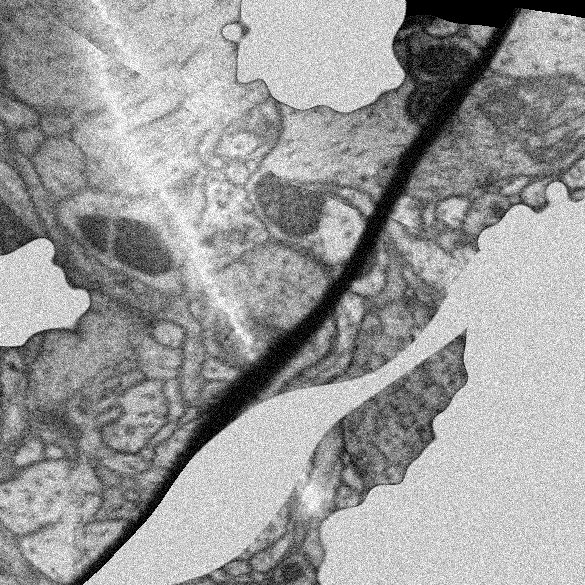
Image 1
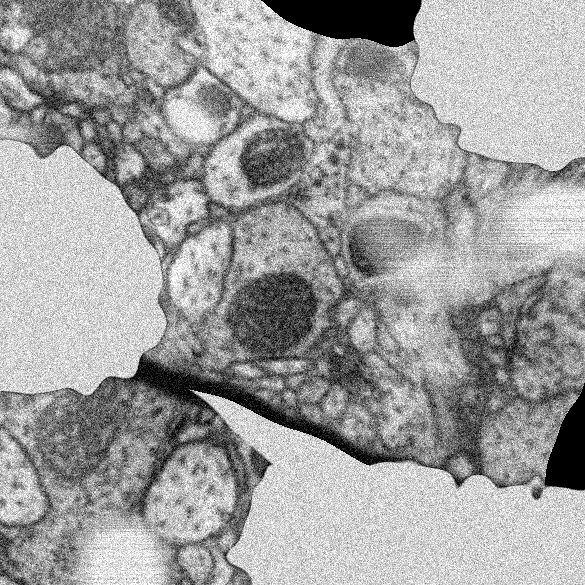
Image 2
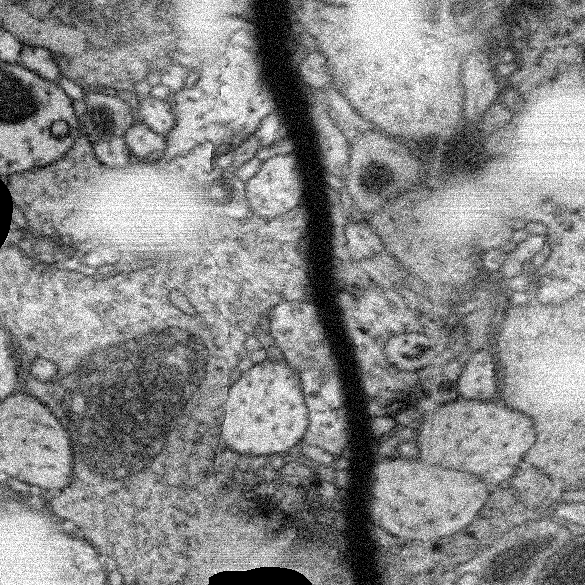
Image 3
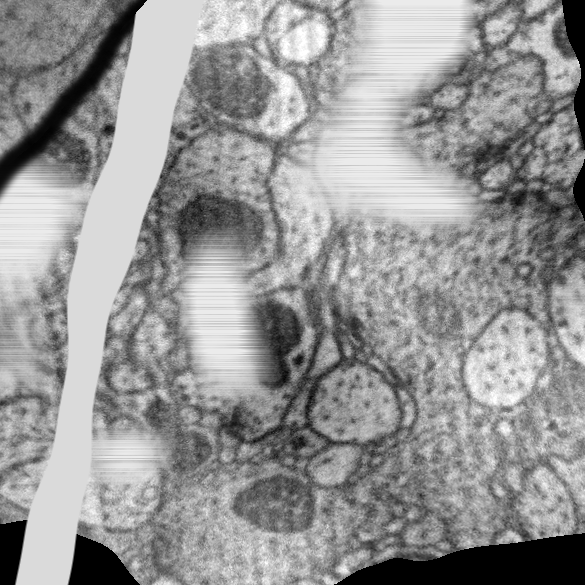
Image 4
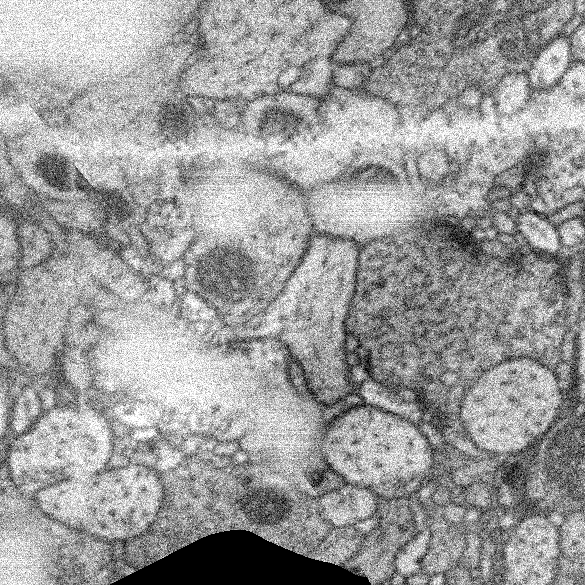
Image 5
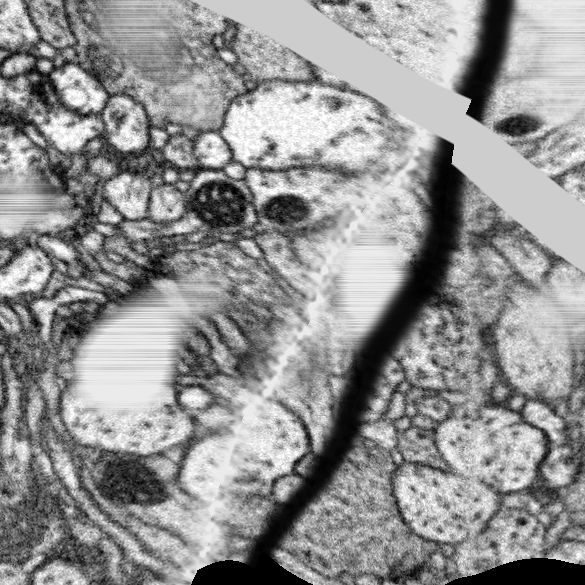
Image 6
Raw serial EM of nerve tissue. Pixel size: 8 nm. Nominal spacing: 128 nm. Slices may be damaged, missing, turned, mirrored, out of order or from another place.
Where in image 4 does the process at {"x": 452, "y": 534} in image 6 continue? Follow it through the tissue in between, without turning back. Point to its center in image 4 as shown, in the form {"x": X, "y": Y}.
{"x": 125, "y": 495}

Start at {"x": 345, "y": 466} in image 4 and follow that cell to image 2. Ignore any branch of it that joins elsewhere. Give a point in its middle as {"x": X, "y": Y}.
{"x": 197, "y": 562}

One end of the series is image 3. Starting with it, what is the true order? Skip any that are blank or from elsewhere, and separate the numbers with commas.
3, 2, 4, 1, 5, 6

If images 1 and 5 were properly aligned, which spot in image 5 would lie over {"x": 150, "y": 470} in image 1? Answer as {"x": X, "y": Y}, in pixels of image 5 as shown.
{"x": 149, "y": 402}

